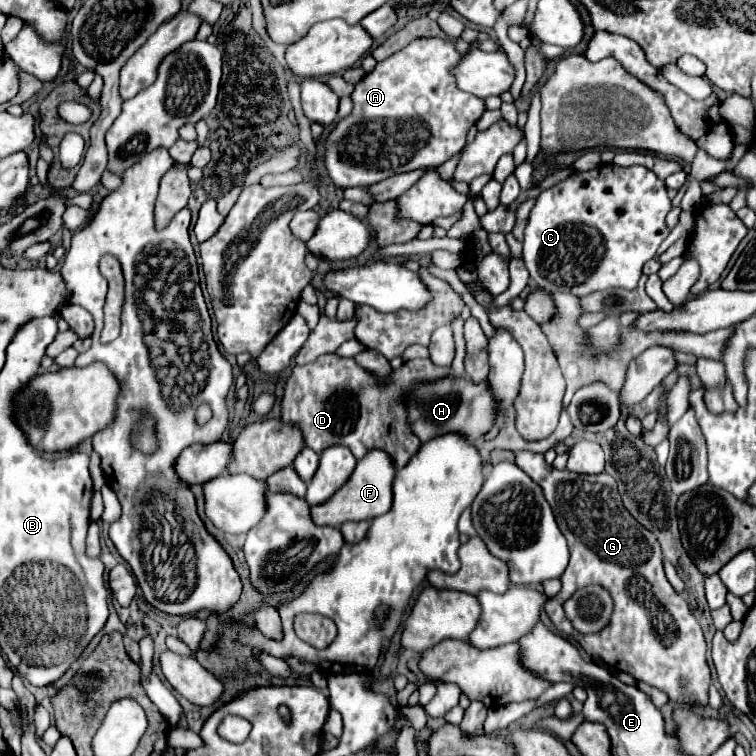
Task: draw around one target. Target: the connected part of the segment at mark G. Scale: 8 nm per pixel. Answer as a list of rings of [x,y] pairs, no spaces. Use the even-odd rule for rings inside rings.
[[[529,450],[517,452],[515,464],[543,488],[571,552],[571,562],[561,576],[561,592],[545,604],[545,612],[555,628],[577,640],[589,656],[597,654],[613,670],[627,672],[635,680],[667,692],[675,704],[705,706],[711,670],[705,658],[707,646],[701,626],[683,596],[667,582],[663,554],[655,534],[643,528],[625,510],[615,478],[605,472],[595,476],[569,470],[557,472],[553,466],[545,464],[543,454]],[[589,584],[599,584],[611,594],[613,614],[607,628],[593,634],[581,634],[567,620],[563,604],[575,590]]]

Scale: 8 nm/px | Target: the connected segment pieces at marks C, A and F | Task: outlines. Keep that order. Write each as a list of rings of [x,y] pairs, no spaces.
[[[601,164],[599,168],[593,168],[589,172],[573,172],[567,180],[559,182],[557,186],[545,190],[539,194],[539,198],[535,200],[535,206],[531,210],[531,216],[529,216],[529,222],[525,226],[525,242],[523,242],[523,262],[525,262],[525,268],[529,270],[529,276],[531,280],[547,290],[547,292],[569,292],[569,294],[575,294],[575,296],[585,296],[585,294],[591,294],[591,292],[597,292],[597,290],[607,290],[607,288],[627,288],[627,290],[633,290],[641,278],[641,268],[647,260],[655,258],[655,252],[659,248],[659,244],[667,238],[669,234],[669,228],[665,226],[665,216],[667,212],[671,210],[671,200],[667,196],[667,188],[665,188],[665,182],[659,180],[649,168],[645,166],[629,166],[629,168],[621,168],[621,166],[615,166],[615,164]]]
[[[419,38],[391,58],[377,62],[377,66],[355,84],[351,94],[355,104],[353,112],[343,118],[327,138],[329,148],[325,154],[325,164],[335,186],[365,188],[395,174],[419,168],[437,168],[463,148],[467,132],[485,112],[485,104],[481,98],[465,94],[455,86],[451,68],[459,62],[459,58],[461,54],[455,50],[453,42],[449,44],[441,38]]]
[[[371,450],[363,460],[357,462],[357,468],[349,476],[349,480],[323,504],[311,506],[311,520],[319,526],[335,526],[339,528],[343,522],[349,520],[373,520],[375,516],[385,514],[391,508],[391,484],[393,484],[393,464],[387,452],[381,450]]]

